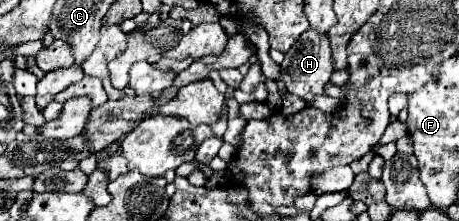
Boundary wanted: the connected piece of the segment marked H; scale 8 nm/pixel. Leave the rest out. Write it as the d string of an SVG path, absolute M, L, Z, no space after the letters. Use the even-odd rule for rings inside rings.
M309 29L303 35L299 35L297 43L293 43L291 49L285 53L285 61L281 63L281 81L285 83L287 91L311 103L317 93L323 93L323 87L329 81L331 71L333 71L333 61L331 61L329 37L319 31Z

